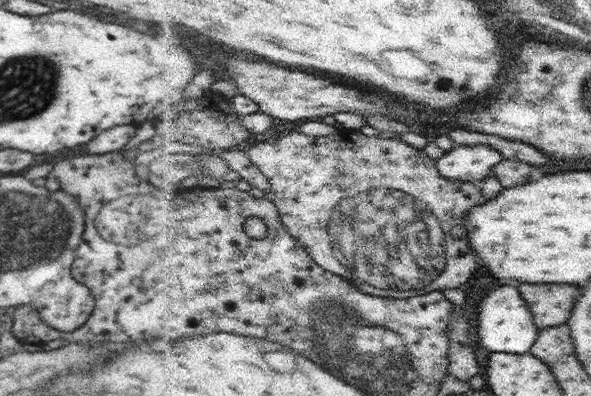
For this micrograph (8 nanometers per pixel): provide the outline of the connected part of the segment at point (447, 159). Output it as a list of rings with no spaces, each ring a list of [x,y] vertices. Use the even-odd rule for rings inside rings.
[[[457,145],[438,159],[437,166],[443,176],[452,180],[482,184],[505,160],[504,153],[490,145]]]

